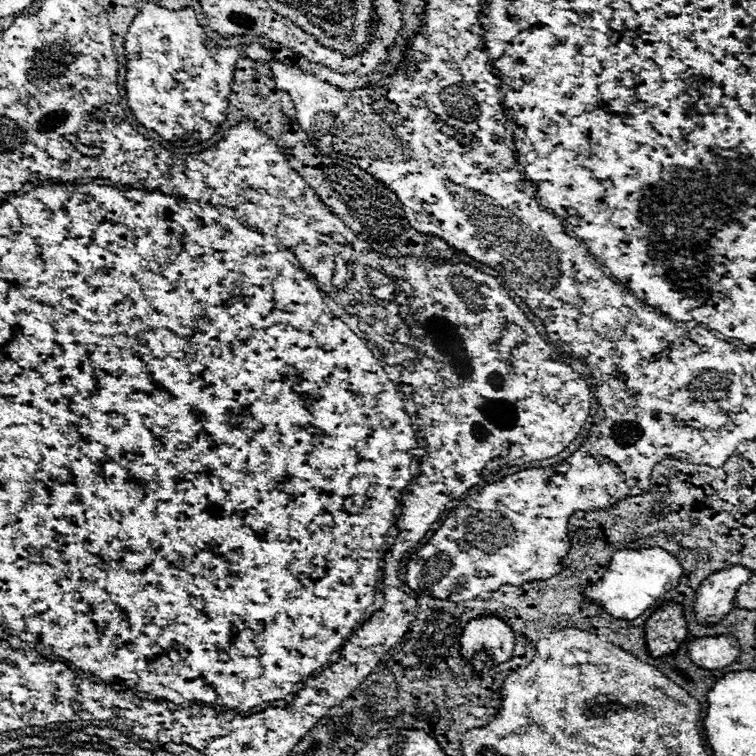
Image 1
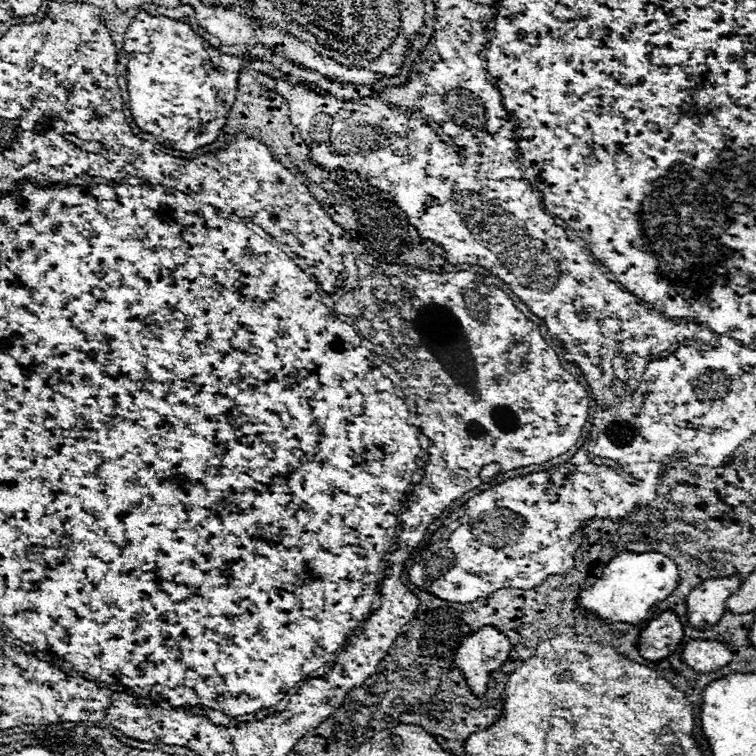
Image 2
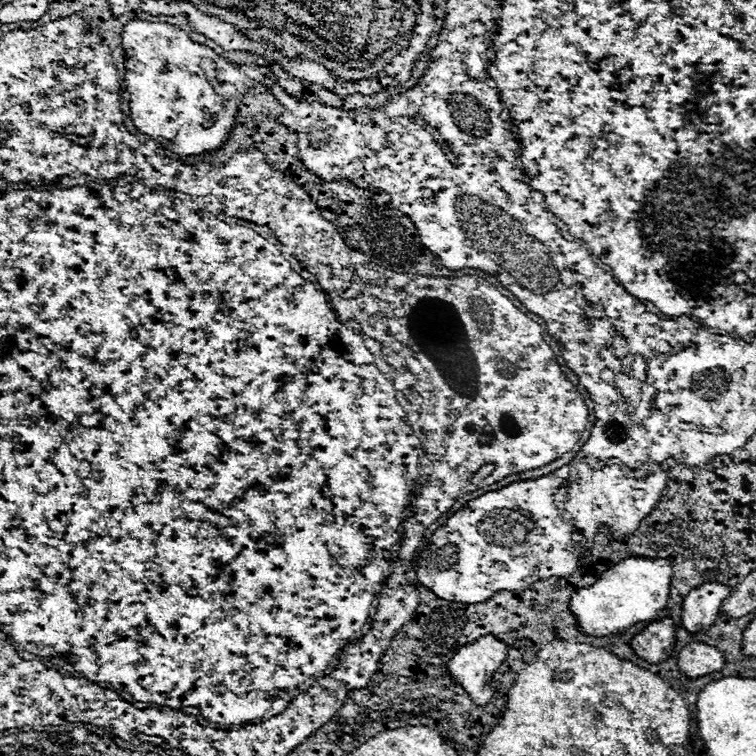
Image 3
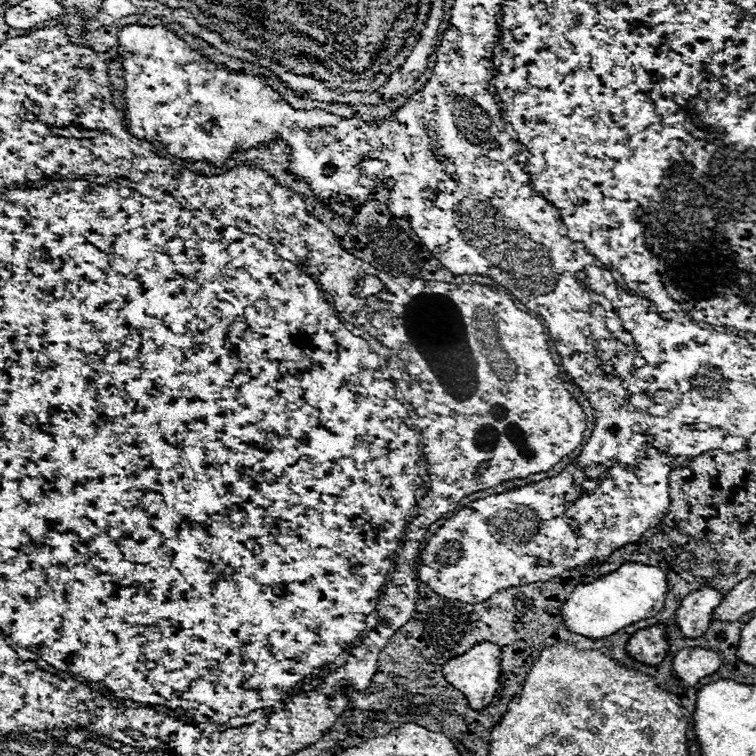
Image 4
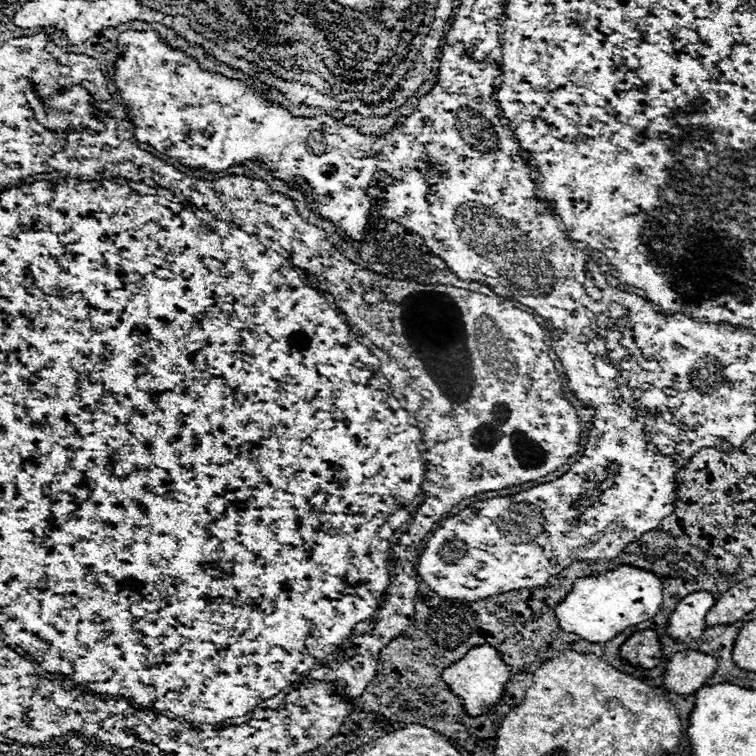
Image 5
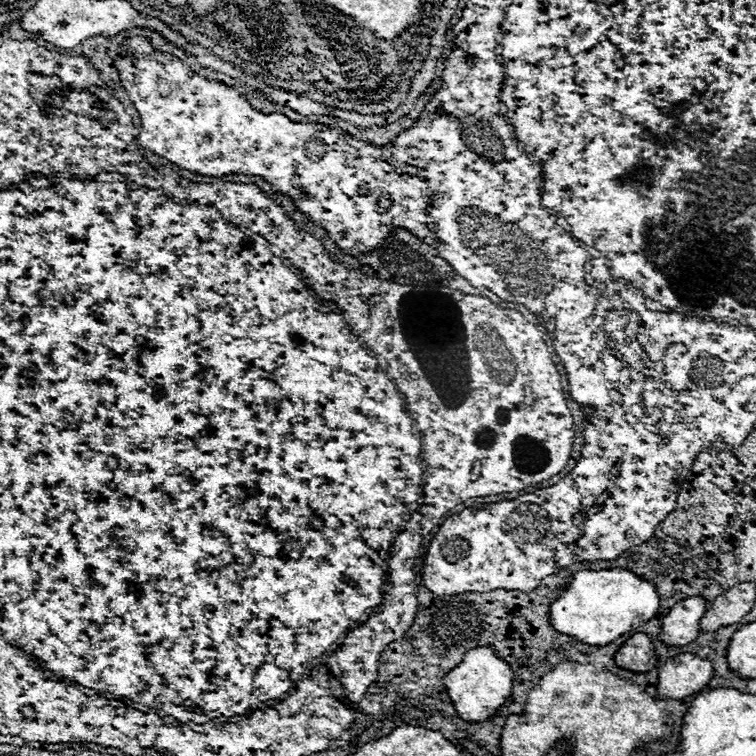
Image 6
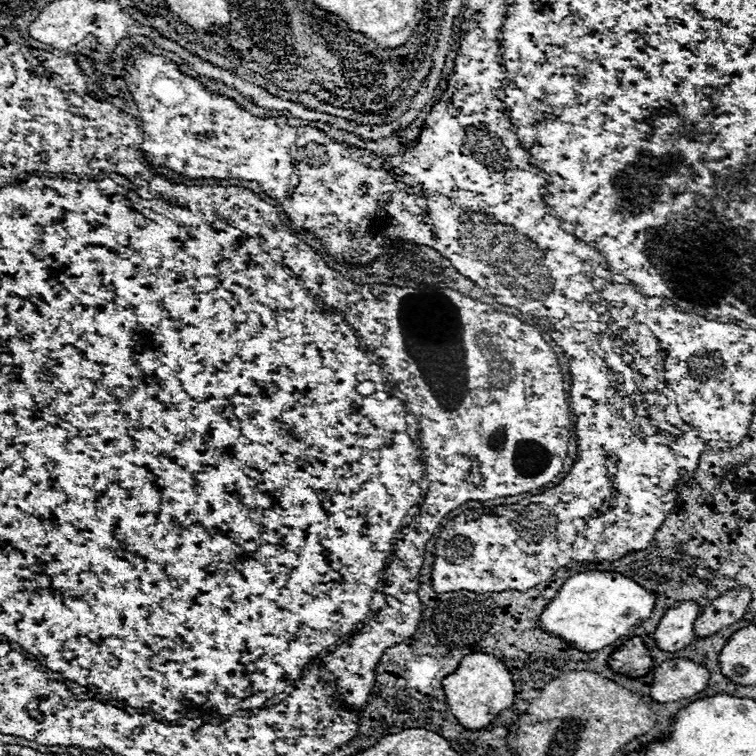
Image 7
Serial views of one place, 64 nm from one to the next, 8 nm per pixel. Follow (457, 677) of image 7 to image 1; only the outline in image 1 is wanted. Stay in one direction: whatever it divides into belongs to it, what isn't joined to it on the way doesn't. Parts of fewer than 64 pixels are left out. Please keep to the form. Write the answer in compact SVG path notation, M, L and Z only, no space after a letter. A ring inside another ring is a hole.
M498 612L470 620L462 632L462 654L466 658L482 648L490 648L494 652L492 656L496 664L502 664L512 656L514 632L512 626L498 616Z

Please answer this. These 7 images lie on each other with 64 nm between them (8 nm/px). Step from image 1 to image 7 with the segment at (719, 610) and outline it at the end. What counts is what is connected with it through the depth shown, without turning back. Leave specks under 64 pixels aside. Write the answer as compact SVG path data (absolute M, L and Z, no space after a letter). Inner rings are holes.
M692 600L676 602L676 606L668 608L666 614L660 618L660 626L656 628L658 648L666 652L676 652L692 644L692 640L696 640L694 622L700 612L702 608Z

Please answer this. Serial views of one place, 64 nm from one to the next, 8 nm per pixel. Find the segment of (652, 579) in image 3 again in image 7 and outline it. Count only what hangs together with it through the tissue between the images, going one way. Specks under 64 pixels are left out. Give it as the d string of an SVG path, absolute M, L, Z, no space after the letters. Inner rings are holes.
M580 572L570 576L556 598L540 614L542 626L572 642L578 650L602 650L618 638L632 632L632 628L652 616L656 596L644 586L636 584L632 578L622 576L620 572Z

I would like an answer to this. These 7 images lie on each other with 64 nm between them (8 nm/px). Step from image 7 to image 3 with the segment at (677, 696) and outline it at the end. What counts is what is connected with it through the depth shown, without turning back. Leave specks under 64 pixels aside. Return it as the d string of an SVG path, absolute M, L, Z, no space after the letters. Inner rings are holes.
M692 642L684 646L678 654L680 670L692 678L706 676L710 672L718 672L722 670L724 664L726 664L724 654L718 648L702 644L702 642Z

